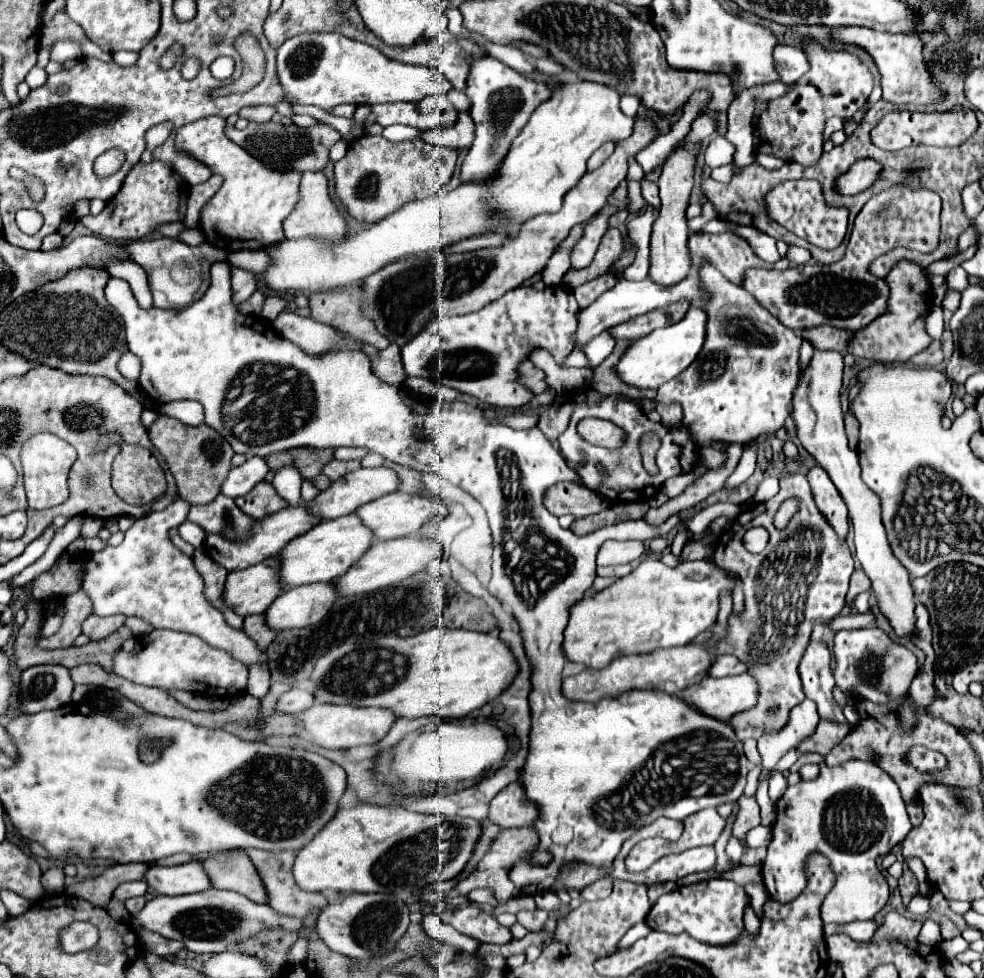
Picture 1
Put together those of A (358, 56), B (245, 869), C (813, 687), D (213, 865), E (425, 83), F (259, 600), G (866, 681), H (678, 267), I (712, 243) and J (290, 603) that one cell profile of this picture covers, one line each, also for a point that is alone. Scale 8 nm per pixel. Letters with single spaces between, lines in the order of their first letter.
A E
B D
C
F
G
H
I
J

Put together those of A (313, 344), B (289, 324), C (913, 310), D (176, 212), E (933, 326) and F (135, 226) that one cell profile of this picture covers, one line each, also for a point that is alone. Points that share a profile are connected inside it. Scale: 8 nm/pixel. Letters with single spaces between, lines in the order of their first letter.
A B
C
D F
E

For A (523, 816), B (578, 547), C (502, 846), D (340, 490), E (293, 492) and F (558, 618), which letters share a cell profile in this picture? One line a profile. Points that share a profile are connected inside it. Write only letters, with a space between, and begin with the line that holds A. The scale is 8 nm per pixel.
A
B F
C
D
E

